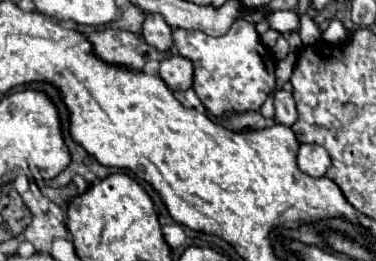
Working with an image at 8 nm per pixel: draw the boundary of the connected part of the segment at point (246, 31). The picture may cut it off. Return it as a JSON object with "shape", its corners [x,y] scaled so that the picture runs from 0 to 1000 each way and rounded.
{"shape":[[[628,77],[606,130],[585,146],[495,107],[473,107],[457,146],[468,199],[516,245],[511,337],[553,414],[553,429],[569,444],[590,444],[601,421],[691,421],[691,406],[734,330],[734,222],[697,176],[681,107],[654,77]]]}

